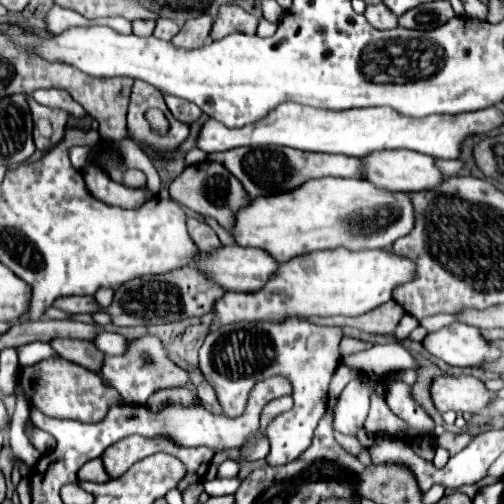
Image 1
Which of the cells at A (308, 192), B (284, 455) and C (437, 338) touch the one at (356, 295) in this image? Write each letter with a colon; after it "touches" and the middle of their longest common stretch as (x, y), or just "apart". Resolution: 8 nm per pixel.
A: touches (333, 249)
B: touches (258, 320)
C: apart

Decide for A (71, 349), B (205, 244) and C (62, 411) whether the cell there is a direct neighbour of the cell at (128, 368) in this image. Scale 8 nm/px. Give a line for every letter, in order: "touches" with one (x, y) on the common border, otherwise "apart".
A: touches (102, 364)
B: apart
C: touches (111, 387)

